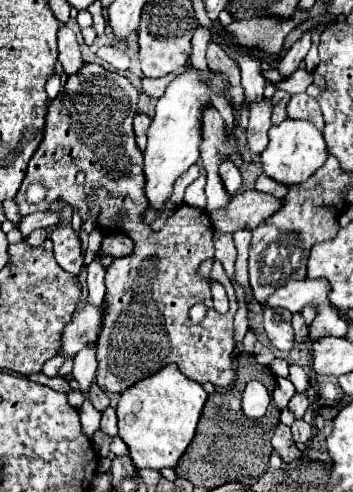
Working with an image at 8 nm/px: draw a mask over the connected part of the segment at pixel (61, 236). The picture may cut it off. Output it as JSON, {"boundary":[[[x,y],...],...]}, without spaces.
{"boundary":[[[59,223],[49,239],[53,241],[53,253],[55,253],[55,261],[59,263],[61,269],[65,269],[67,273],[79,275],[81,265],[83,265],[83,255],[81,255],[81,241],[73,229],[71,223]]]}

